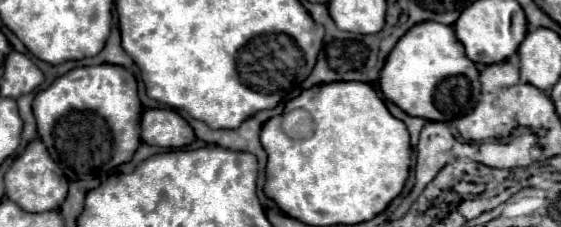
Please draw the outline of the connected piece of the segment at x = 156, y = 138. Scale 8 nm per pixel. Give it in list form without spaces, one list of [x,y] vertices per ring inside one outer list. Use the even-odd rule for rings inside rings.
[[[170,108],[144,110],[142,142],[162,148],[182,148],[196,140],[190,124]]]

